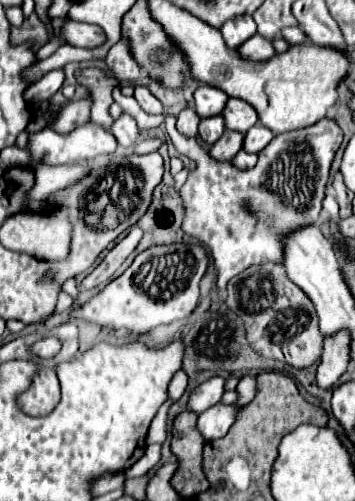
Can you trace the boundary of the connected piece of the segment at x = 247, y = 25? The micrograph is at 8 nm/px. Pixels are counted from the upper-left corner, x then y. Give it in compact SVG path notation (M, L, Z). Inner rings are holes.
M236 16L228 22L224 22L224 26L220 28L224 42L228 48L240 48L240 44L244 44L248 38L252 38L256 34L256 22L252 16Z

